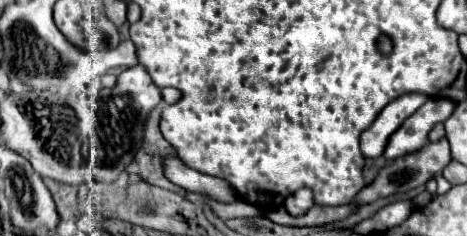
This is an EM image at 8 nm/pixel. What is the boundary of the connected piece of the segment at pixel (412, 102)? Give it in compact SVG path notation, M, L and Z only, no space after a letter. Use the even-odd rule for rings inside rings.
M406 93L390 101L382 109L382 115L376 117L376 121L360 135L360 149L364 157L380 157L390 135L402 125L406 117L410 117L418 107L422 107L430 97L422 93Z

